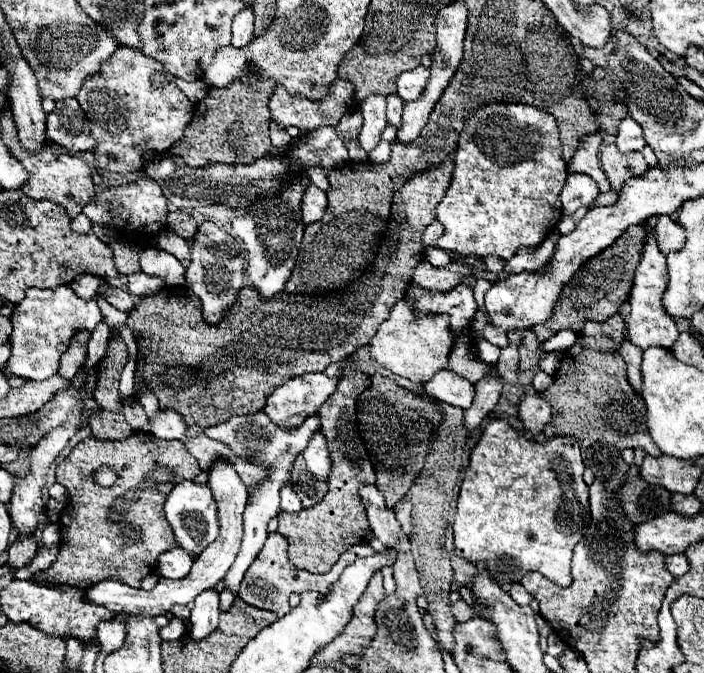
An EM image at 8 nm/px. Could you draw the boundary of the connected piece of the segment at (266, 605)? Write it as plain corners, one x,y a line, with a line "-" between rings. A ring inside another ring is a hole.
275,531
269,533
263,549
259,551
257,559
251,563
251,567
247,569
243,581
241,581
241,589
239,589
239,597
259,609
267,609
267,611
275,611
277,617
283,617
291,607
289,607
289,595
293,591
327,591
329,585
339,577
339,573
343,571
345,565
349,565
349,555
351,555
351,563
359,557
367,557
369,553
373,553
373,549
369,547
367,541
361,541
359,545
353,545
345,551
345,555
341,555
341,561
333,567
333,571
325,573
325,575
311,575
307,571
299,571
295,569
295,565
289,561
287,557
287,539

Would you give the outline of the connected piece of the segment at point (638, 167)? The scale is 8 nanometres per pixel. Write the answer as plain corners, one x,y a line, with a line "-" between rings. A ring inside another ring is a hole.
613,143
609,145
603,145
601,149
601,167
611,183
611,189
615,193
621,191
623,183
631,177
639,177
643,175
649,167
645,163
645,157
643,153
635,151
635,153
621,153
615,149

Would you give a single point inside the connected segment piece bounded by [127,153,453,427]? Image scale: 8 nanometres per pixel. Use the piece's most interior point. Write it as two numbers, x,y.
210,373

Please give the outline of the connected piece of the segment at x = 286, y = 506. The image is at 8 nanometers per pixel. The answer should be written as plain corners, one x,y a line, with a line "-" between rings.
285,485
285,487
281,489
281,511
293,513
293,511
301,511
301,509
303,509
303,505
301,505
297,493
293,491
291,485

